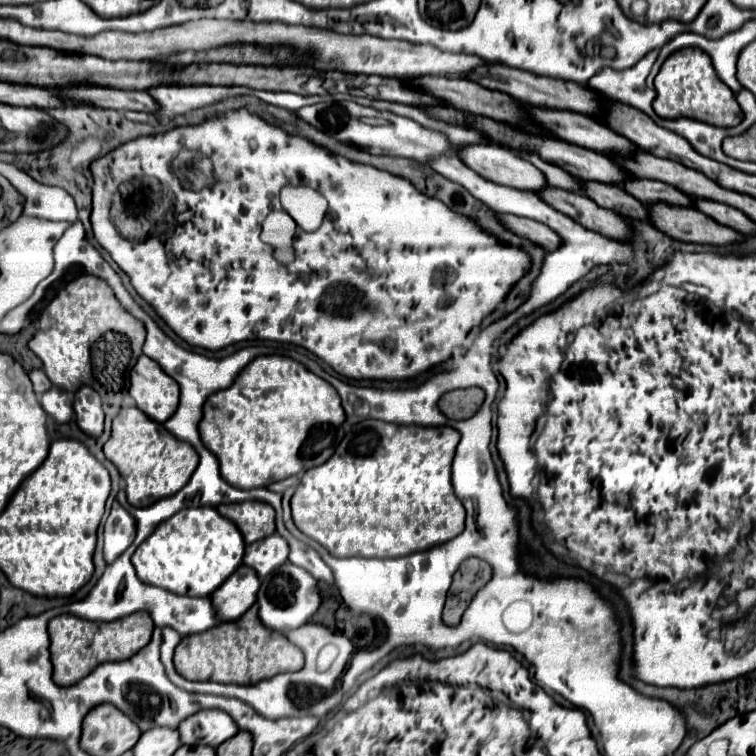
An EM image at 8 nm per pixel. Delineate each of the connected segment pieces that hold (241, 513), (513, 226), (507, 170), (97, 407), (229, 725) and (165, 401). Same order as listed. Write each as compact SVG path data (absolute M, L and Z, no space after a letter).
M248 500L238 504L220 504L218 512L238 526L246 544L252 544L276 532L276 512L266 502Z
M498 214L498 218L514 234L540 244L548 252L552 252L552 248L560 248L560 244L562 244L560 236L554 230L550 230L546 224L534 222L530 218L518 218L518 216L512 216L512 214Z
M474 144L468 148L464 146L460 158L474 172L496 184L530 192L542 192L542 188L548 188L546 176L542 176L538 168L534 168L528 160L520 158L516 152L500 148L498 144Z
M82 386L74 396L74 414L76 422L88 436L102 436L104 432L104 412L102 412L102 400L98 392L94 392L90 386Z
M202 710L196 716L186 718L178 730L180 730L180 740L186 746L204 744L218 748L218 744L238 734L240 728L222 710Z
M140 356L130 374L130 396L136 406L156 422L166 422L178 408L178 382L152 358Z

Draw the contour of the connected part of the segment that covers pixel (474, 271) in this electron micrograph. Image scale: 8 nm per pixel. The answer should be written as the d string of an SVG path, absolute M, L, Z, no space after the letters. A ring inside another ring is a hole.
M246 108L240 110L228 110L222 114L216 114L212 118L206 118L204 122L196 124L196 126L178 126L172 128L164 134L154 134L154 136L140 136L134 138L130 142L120 144L118 148L114 148L112 152L108 152L106 156L102 156L98 160L100 164L96 164L96 160L90 164L92 172L94 172L94 186L92 186L92 230L94 230L94 238L98 240L98 244L112 256L112 260L130 276L130 282L134 286L134 290L156 310L156 314L190 346L200 346L206 350L222 350L230 344L236 342L244 342L244 340L272 340L272 342L286 342L286 344L296 344L302 346L306 350L310 350L312 354L316 354L320 360L324 360L328 366L332 366L338 374L346 376L346 378L354 378L354 380L406 380L406 378L414 378L426 370L430 370L436 364L442 364L446 360L450 360L454 356L454 350L460 348L462 340L468 336L468 332L472 328L478 328L482 324L482 320L496 310L496 306L500 302L504 302L504 298L508 296L508 292L512 290L512 286L530 272L532 268L532 260L530 254L514 244L502 244L500 240L496 240L492 234L488 234L484 228L478 226L478 222L470 216L458 214L454 210L450 210L444 202L440 202L438 198L430 198L426 194L422 194L418 188L412 186L412 182L408 182L402 176L394 176L386 170L378 170L370 164L360 164L360 162L352 162L340 154L332 154L330 150L310 142L304 136L292 136L286 134L284 128L274 126L266 120L262 120L258 114L248 112ZM182 148L188 150L198 150L204 156L208 156L212 160L212 176L214 176L214 184L210 188L202 188L200 192L194 190L186 190L180 186L180 180L174 176L172 172L172 160L178 156L178 152ZM114 170L124 170L126 174L144 174L144 176L156 176L162 184L168 184L170 190L176 196L176 222L178 226L174 228L174 234L168 236L166 240L148 240L148 242L130 242L126 238L122 238L116 228L112 226L112 222L108 220L108 210L110 210L110 200L112 194L116 192L116 184L114 184ZM286 184L308 184L310 188L318 190L330 204L328 208L328 222L324 222L316 232L308 234L304 230L298 230L294 240L302 240L302 248L294 248L296 250L296 258L292 264L282 266L276 258L274 258L274 248L264 244L260 239L260 224L270 212L273 211L272 202L280 202L278 192L282 186ZM330 288L330 308L322 308L324 296L328 294ZM368 304L376 304L378 312L364 312L368 310Z

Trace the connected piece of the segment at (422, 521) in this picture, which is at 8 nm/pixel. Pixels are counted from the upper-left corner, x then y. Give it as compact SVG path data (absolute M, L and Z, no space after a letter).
M362 420L350 428L336 452L322 466L310 468L292 496L294 524L336 558L398 558L428 550L464 530L464 506L450 482L450 468L460 432L450 426L404 426Z

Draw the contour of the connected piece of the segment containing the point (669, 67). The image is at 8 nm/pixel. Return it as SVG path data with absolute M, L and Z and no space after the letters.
M686 48L674 52L662 64L654 80L654 86L656 86L656 98L652 102L652 108L660 118L686 116L722 128L732 128L742 122L742 110L732 90L722 80L718 80L710 56L698 48Z

